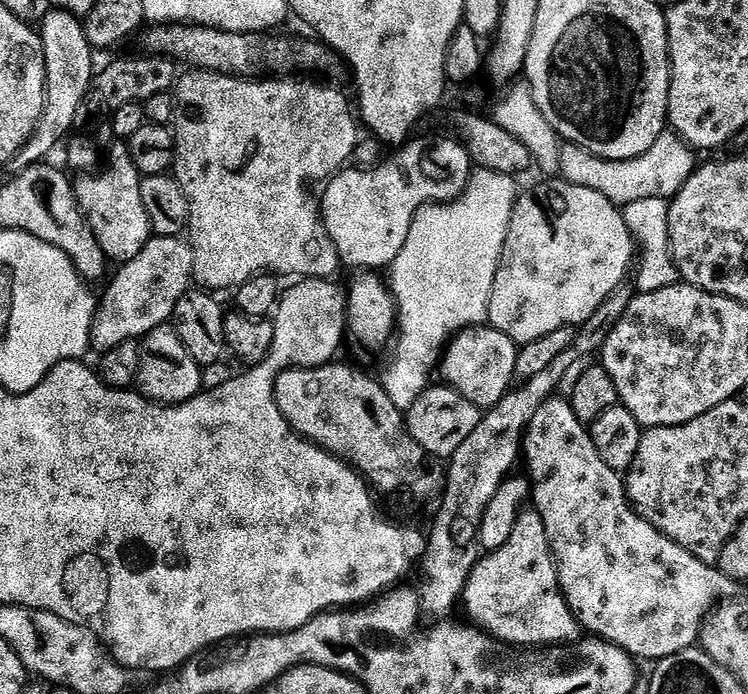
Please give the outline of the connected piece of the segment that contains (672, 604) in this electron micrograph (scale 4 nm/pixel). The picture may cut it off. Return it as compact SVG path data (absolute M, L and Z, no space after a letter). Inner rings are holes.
M551 398L538 410L523 435L522 456L524 460L528 459L529 473L544 472L544 477L534 484L534 510L546 526L552 558L556 561L556 577L560 580L560 593L569 610L576 615L577 625L588 631L585 633L618 645L640 662L659 662L693 647L705 616L718 601L729 595L728 577L719 567L694 558L690 550L666 538L666 534L636 513L628 503L621 473L602 462L591 431L585 421L577 418L567 399Z

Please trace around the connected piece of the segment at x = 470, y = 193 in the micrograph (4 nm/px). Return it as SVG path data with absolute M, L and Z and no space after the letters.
M481 168L473 171L466 190L456 200L447 204L429 204L417 210L410 234L406 234L406 242L390 266L390 291L396 305L398 335L395 337L396 349L392 352L392 361L388 369L378 376L386 394L390 394L390 402L394 402L400 412L407 413L408 408L414 406L414 402L418 402L420 395L433 383L432 371L441 367L442 357L452 337L465 328L475 328L487 321L490 294L494 290L494 278L498 274L506 234L510 230L510 218L516 205L516 184L511 176Z

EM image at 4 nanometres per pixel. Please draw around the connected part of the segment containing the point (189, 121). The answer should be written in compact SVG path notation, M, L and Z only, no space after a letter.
M188 70L185 73L185 76L183 73L174 85L174 108L176 104L174 120L180 123L174 128L174 139L176 141L174 175L190 202L187 235L192 236L190 247L192 250L192 275L195 283L204 290L216 290L212 288L235 290L240 285L245 284L251 276L266 271L279 274L281 277L283 277L282 275L296 276L292 278L310 280L327 280L335 277L337 275L335 272L339 270L340 264L342 268L342 252L336 241L330 238L330 234L322 222L320 215L321 197L318 195L318 189L349 163L347 160L351 158L352 151L356 148L356 124L358 128L358 120L354 115L353 105L352 108L348 105L347 98L338 89L331 88L328 84L315 84L312 80L241 78L239 76L224 76L221 72L202 72L199 70Z

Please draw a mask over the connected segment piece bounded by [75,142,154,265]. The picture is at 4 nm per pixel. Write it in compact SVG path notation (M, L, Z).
M116 142L108 152L108 169L101 176L94 175L75 185L76 197L94 238L98 238L98 246L102 246L109 261L122 265L130 262L130 258L138 258L154 235L146 206L142 206L142 177L128 153L127 143Z

